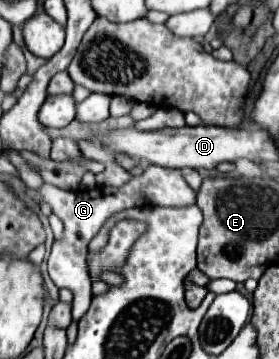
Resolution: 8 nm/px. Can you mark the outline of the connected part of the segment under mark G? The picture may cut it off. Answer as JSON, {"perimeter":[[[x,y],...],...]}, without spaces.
{"perimeter":[[[149,166],[141,176],[131,178],[121,188],[97,186],[91,190],[61,190],[53,184],[43,184],[41,190],[29,190],[29,198],[35,204],[49,204],[51,212],[57,214],[65,226],[63,238],[53,242],[49,254],[49,276],[57,288],[73,292],[73,320],[79,322],[91,304],[91,276],[89,276],[89,254],[87,244],[99,232],[103,222],[119,210],[135,206],[189,206],[195,202],[195,192],[185,182],[181,170],[169,170],[161,166]]]}

